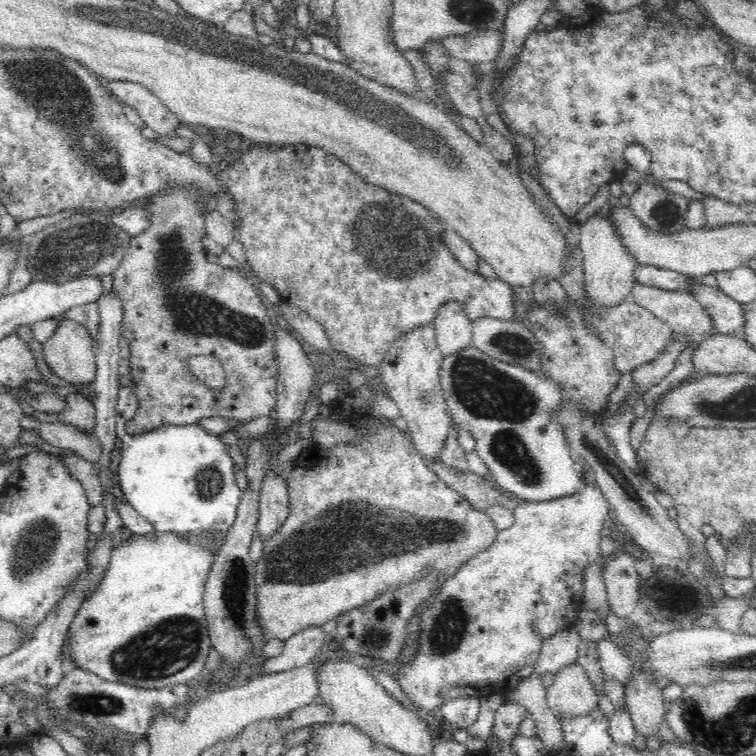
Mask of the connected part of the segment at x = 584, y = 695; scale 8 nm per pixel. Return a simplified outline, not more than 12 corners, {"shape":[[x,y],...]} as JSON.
{"shape":[[577,662],[546,690],[557,718],[586,716],[598,695]]}

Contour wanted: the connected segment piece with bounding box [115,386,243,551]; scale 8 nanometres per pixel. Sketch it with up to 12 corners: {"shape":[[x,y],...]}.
{"shape":[[197,422],[126,432],[115,476],[156,531],[220,550],[243,494],[228,446]]}

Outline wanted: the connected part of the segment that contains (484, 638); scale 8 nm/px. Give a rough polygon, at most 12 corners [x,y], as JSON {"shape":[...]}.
{"shape":[[521,501],[389,670],[421,714],[504,696],[576,624],[613,511]]}

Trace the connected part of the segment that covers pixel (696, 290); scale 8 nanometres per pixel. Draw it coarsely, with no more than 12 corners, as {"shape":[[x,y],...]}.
{"shape":[[692,277],[688,293],[716,332],[742,337],[742,304]]}

